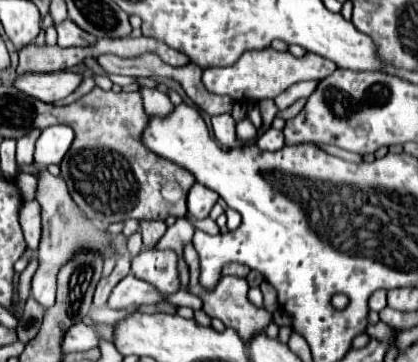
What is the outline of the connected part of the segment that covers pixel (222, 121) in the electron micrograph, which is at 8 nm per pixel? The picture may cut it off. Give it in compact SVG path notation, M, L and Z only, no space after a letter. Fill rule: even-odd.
M216 115L216 117L212 117L212 129L214 129L216 139L224 147L238 147L238 143L236 143L238 139L236 139L232 115Z

